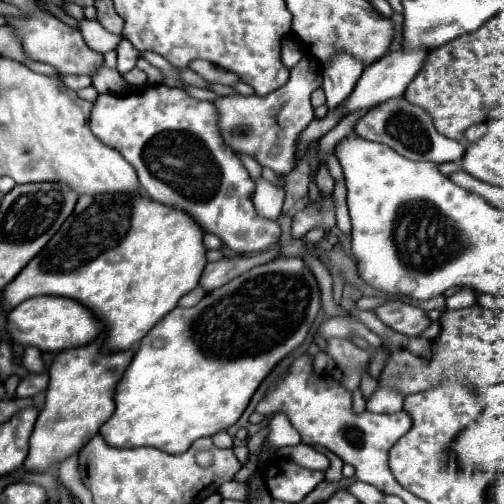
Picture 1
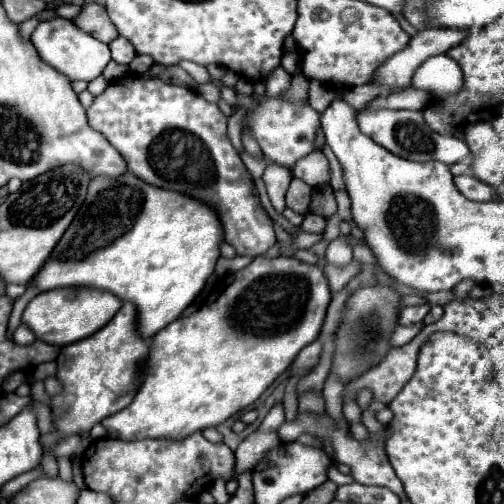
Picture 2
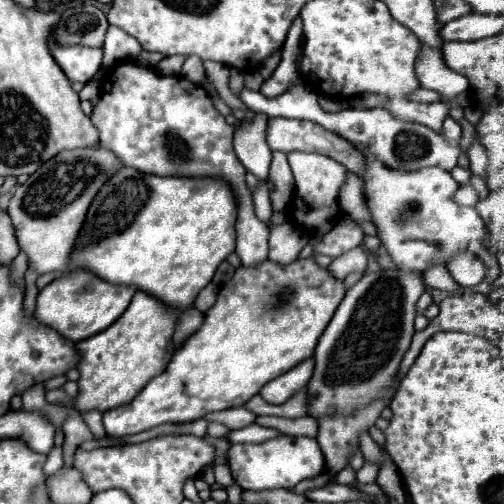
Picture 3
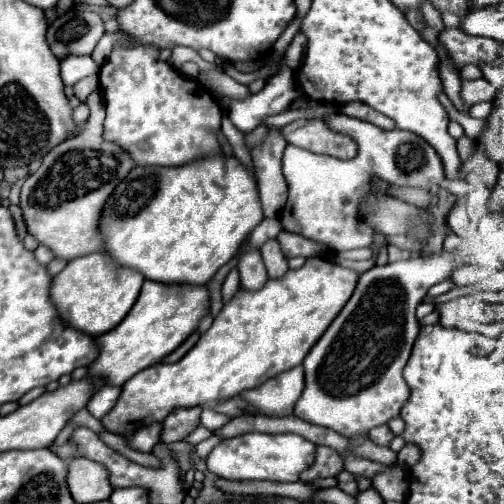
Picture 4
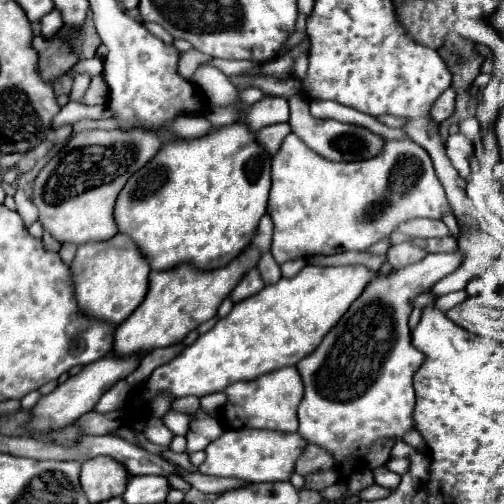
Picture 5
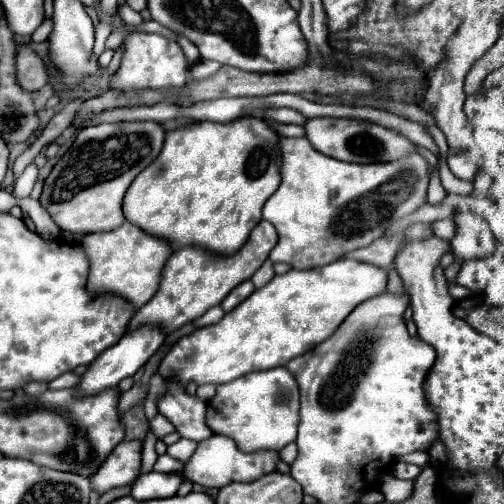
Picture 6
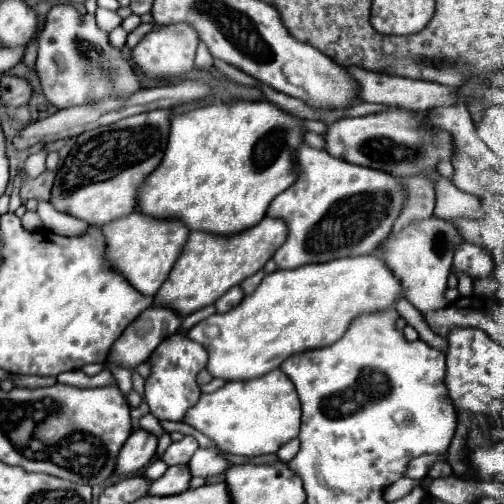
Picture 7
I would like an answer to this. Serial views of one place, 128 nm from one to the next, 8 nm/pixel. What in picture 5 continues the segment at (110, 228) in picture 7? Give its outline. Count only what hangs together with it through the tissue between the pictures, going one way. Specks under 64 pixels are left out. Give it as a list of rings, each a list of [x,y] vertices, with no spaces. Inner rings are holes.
[[[118,232],[106,242],[88,242],[78,246],[76,258],[72,262],[72,274],[80,310],[84,310],[88,316],[120,324],[144,300],[148,292],[150,264],[144,256],[140,256],[140,250],[132,238]]]

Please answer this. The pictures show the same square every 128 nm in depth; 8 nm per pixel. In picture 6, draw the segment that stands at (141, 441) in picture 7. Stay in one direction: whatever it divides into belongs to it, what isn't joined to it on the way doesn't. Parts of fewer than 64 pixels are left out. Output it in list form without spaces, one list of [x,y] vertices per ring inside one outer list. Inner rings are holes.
[[[138,440],[120,442],[108,456],[108,462],[104,462],[96,472],[96,476],[90,478],[92,488],[104,494],[110,488],[130,484],[140,474],[140,462],[142,462],[142,442]]]

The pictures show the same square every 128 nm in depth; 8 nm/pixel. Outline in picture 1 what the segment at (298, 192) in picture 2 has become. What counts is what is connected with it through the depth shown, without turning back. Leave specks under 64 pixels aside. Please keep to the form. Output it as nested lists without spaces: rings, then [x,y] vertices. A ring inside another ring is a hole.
[[[264,178],[256,180],[256,194],[254,194],[254,206],[260,216],[276,220],[282,212],[282,202],[284,202],[285,192],[282,188],[276,188]]]

